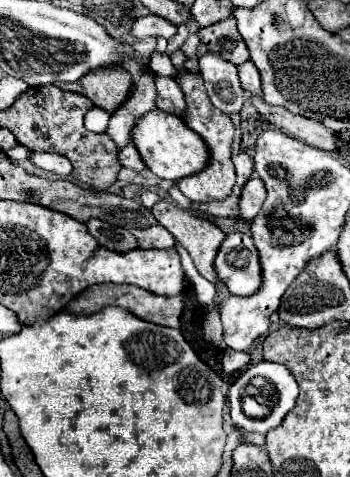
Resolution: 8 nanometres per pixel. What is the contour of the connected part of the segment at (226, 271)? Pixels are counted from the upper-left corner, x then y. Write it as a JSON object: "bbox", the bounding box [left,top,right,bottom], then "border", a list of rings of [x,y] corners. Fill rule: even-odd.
{"bbox":[214,234,262,296],"border":[[[228,234],[218,250],[214,266],[220,280],[234,296],[252,296],[262,286],[258,250],[248,234]]]}

